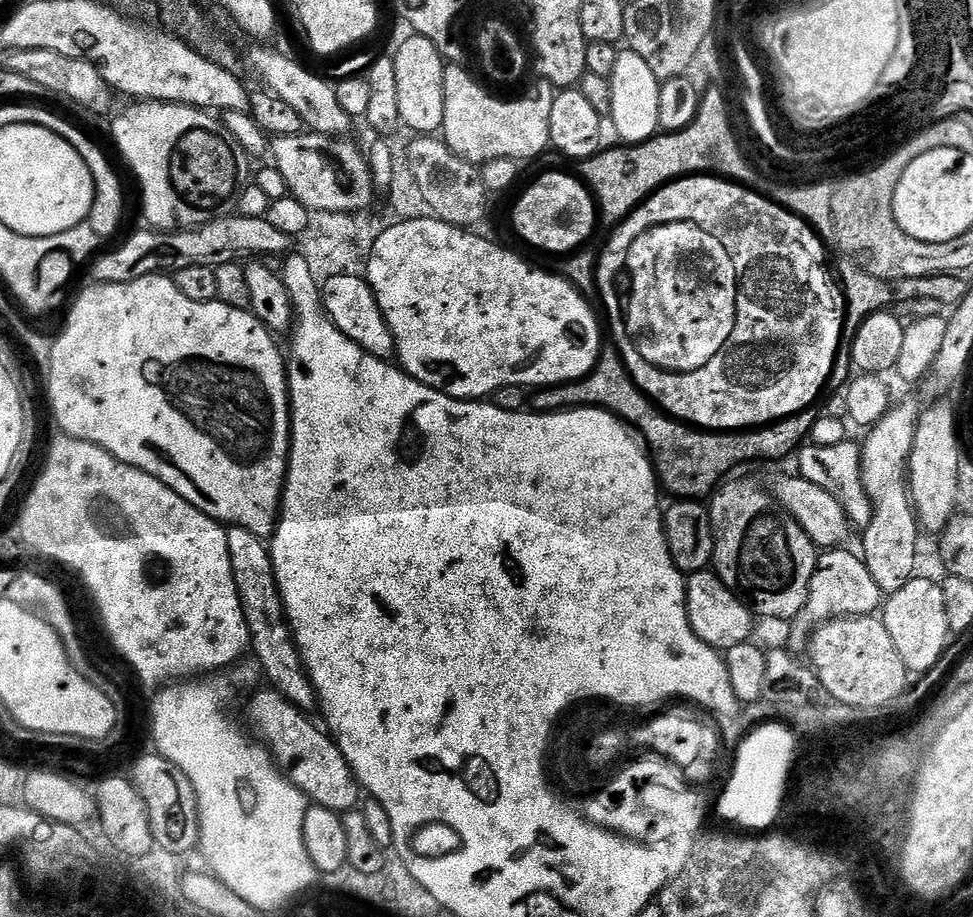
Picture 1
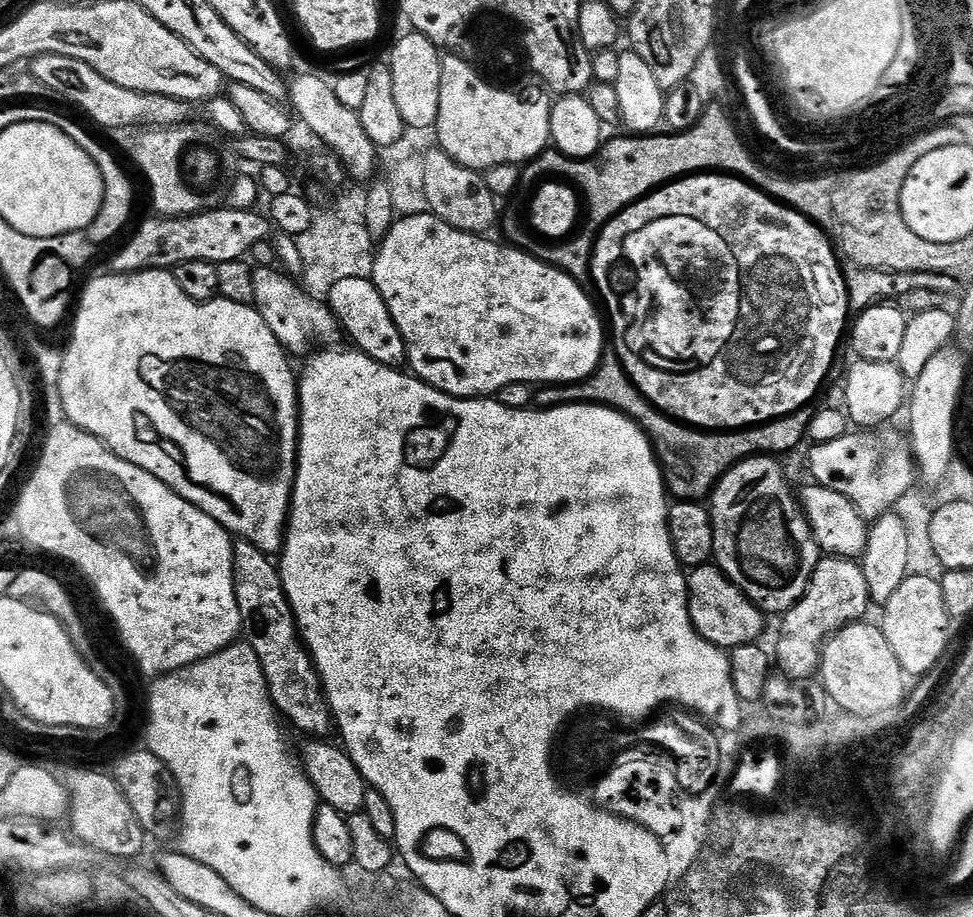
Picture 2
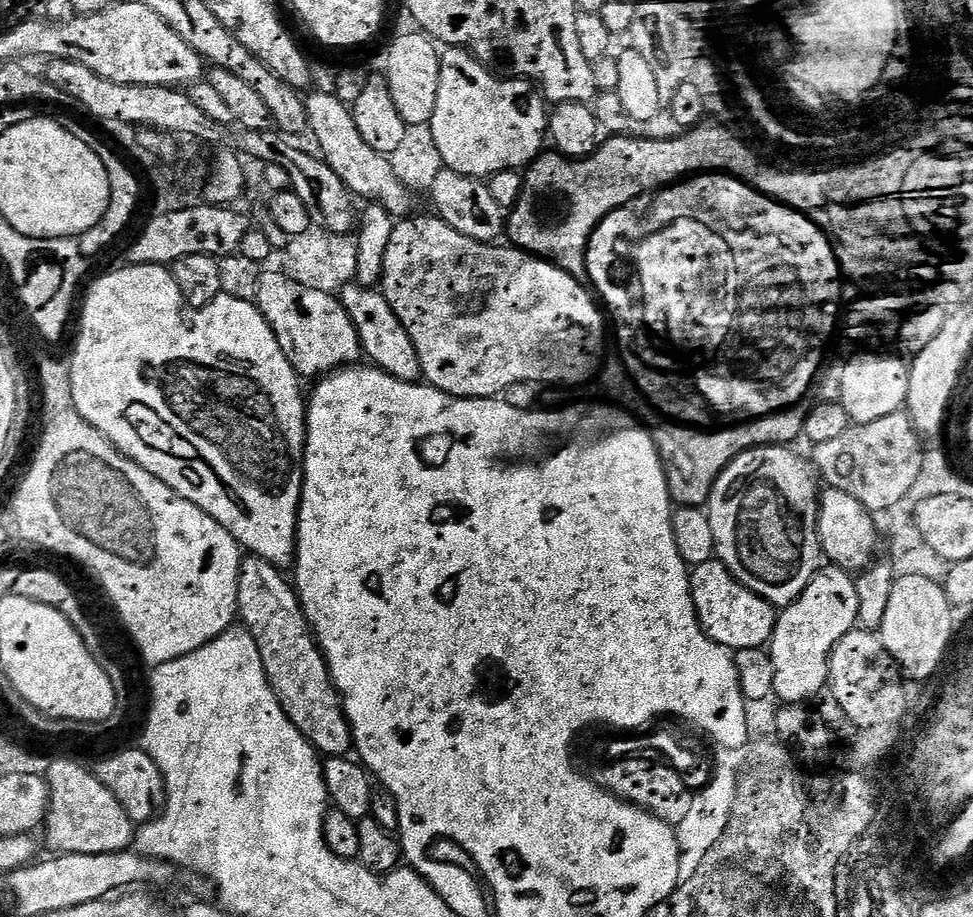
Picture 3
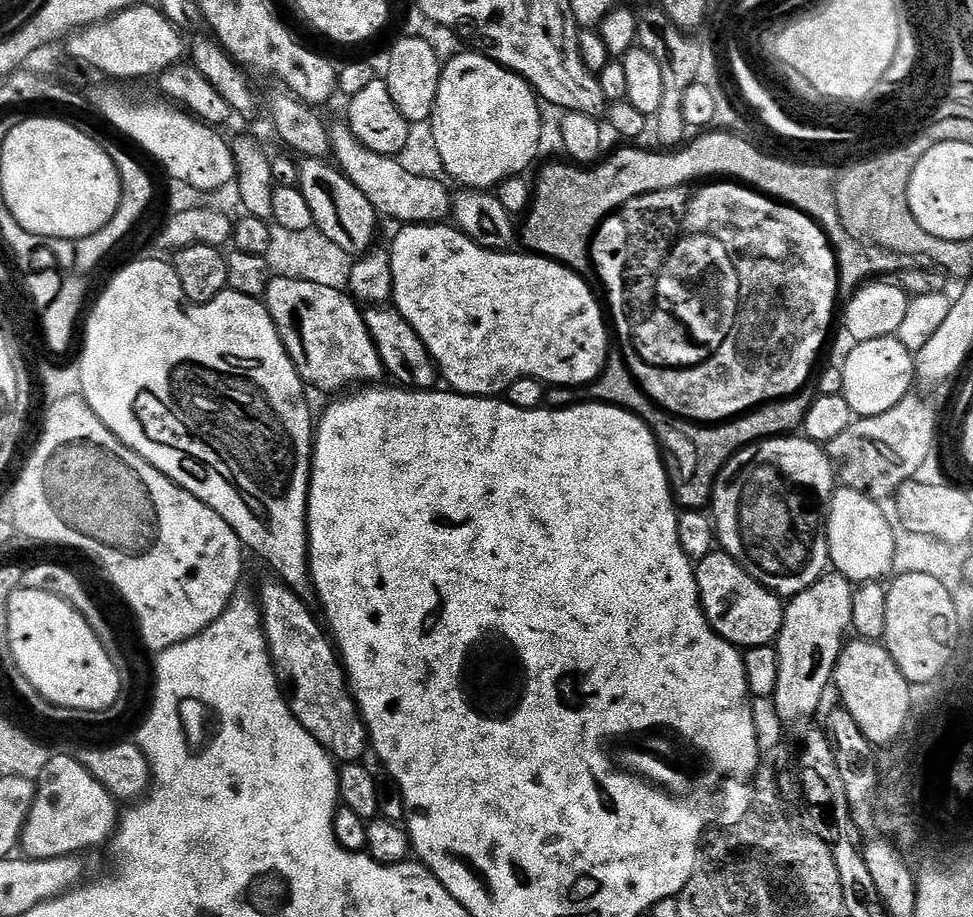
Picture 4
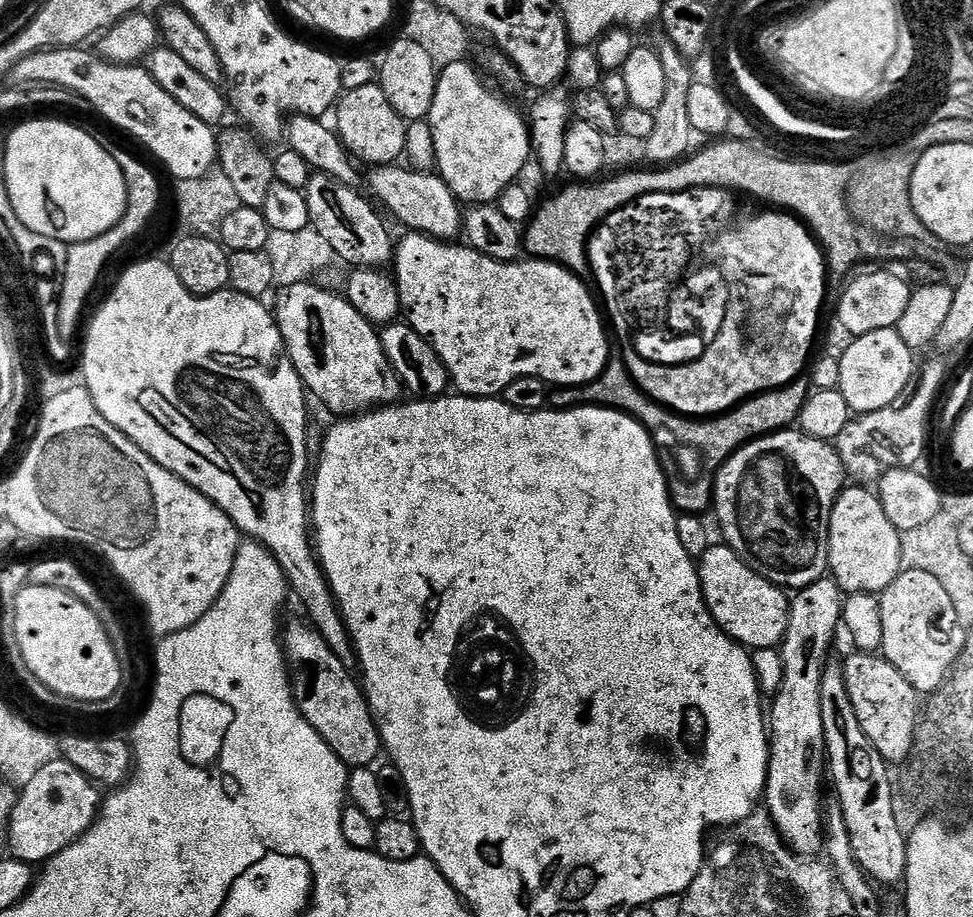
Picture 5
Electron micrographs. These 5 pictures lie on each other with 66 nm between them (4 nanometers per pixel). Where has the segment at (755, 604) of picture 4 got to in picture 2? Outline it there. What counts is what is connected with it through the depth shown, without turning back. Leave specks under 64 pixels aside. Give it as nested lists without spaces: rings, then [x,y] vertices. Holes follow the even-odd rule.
[[[715,563],[704,564],[701,568],[691,569],[688,577],[688,605],[690,618],[702,634],[702,638],[709,640],[714,646],[731,650],[743,644],[755,644],[764,632],[765,613],[734,582],[730,582],[728,575],[717,568]]]

